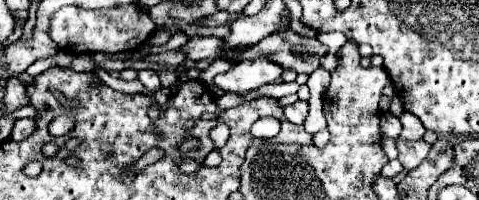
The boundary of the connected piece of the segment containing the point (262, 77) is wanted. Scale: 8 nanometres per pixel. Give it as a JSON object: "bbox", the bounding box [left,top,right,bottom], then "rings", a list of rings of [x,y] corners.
{"bbox":[214,57,282,93],"rings":[[[258,57],[250,61],[236,63],[228,73],[216,75],[214,85],[222,91],[248,93],[266,83],[274,83],[282,75],[282,67],[268,57]]]}

